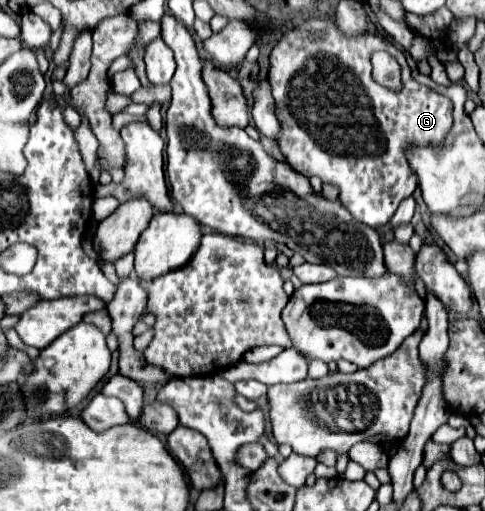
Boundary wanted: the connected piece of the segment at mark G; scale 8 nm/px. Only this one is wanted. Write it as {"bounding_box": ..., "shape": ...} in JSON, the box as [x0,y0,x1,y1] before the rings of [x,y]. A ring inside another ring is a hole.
{"bounding_box":[269,18,453,228],"shape":[[[309,18],[307,22],[301,22],[299,26],[295,26],[293,30],[289,30],[289,32],[277,42],[277,46],[271,50],[271,54],[269,54],[269,64],[271,64],[271,68],[269,68],[269,82],[271,82],[271,86],[273,86],[275,114],[277,114],[277,120],[279,120],[279,124],[281,124],[277,144],[279,144],[279,150],[281,150],[281,154],[283,154],[283,158],[285,158],[295,170],[299,170],[303,176],[319,176],[323,182],[329,182],[329,184],[339,186],[339,200],[343,202],[343,206],[347,206],[347,210],[351,212],[351,216],[355,216],[355,220],[365,222],[365,224],[369,224],[369,226],[373,226],[373,228],[385,226],[385,224],[391,220],[391,216],[395,214],[399,202],[401,202],[403,198],[411,196],[411,194],[415,192],[415,188],[417,188],[417,174],[411,170],[411,166],[409,166],[409,162],[407,162],[407,150],[409,150],[411,146],[439,146],[439,144],[445,140],[447,132],[449,132],[451,126],[453,126],[453,104],[451,104],[451,100],[445,98],[445,96],[441,96],[441,94],[437,94],[435,90],[431,90],[431,88],[427,88],[427,86],[415,82],[415,80],[411,78],[411,70],[409,70],[409,66],[407,66],[405,54],[403,54],[399,48],[395,48],[389,40],[385,40],[383,36],[377,36],[377,34],[373,34],[373,32],[367,34],[367,38],[347,38],[347,36],[343,36],[343,34],[339,32],[339,28],[337,28],[329,18]],[[315,30],[317,30],[317,32],[323,32],[323,38],[321,38],[321,40],[311,40],[311,38],[309,38],[309,32],[315,32]],[[375,50],[387,50],[387,52],[393,54],[393,58],[401,64],[401,70],[403,70],[403,72],[401,72],[401,80],[403,80],[403,86],[405,86],[403,92],[391,92],[391,90],[379,86],[379,84],[373,80],[373,76],[371,76],[371,54],[373,54]]]}

